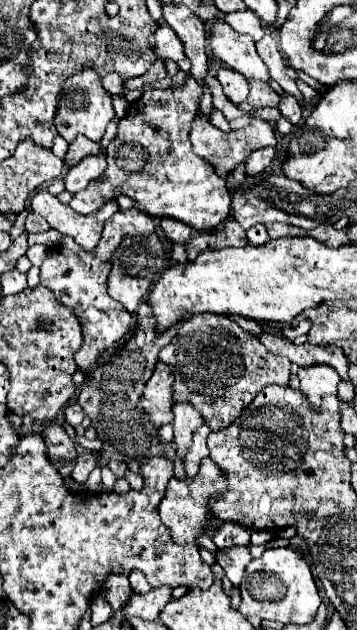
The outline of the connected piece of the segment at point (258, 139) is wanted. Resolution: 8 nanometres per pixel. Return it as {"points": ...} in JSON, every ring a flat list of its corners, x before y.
{"points":[[197,114,197,118,193,120,191,132,189,132,189,140,191,140,191,144,193,144,193,152,195,152,197,156,205,158,205,160,215,168,215,172,217,172,221,178,227,178,239,162,243,162,245,158,249,158,251,152,255,152,255,150,263,146,276,146,277,144,275,132,273,132,271,124,267,124,265,120,251,118,251,124,249,124,247,128,221,132,219,128,215,128,215,126,209,124,209,120,205,118,205,114]]}

